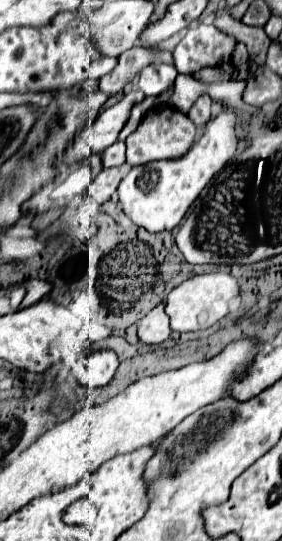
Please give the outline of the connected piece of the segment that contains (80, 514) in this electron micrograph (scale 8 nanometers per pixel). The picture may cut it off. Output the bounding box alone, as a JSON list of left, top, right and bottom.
[63,499,89,525]

